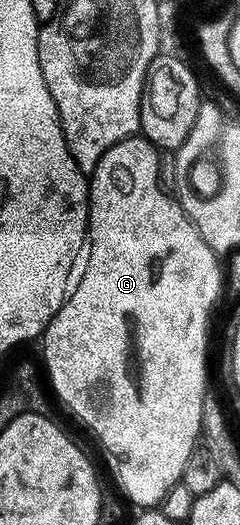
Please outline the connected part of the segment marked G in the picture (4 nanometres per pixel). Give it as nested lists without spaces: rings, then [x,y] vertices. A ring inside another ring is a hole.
[[[142,135],[122,139],[98,163],[98,167],[90,175],[88,187],[88,235],[86,238],[86,257],[84,274],[80,282],[71,286],[64,299],[64,305],[54,315],[52,322],[42,334],[44,341],[44,361],[48,364],[48,377],[52,380],[52,389],[92,428],[92,433],[113,453],[120,457],[116,465],[116,481],[120,489],[136,505],[140,507],[156,507],[170,491],[170,487],[181,484],[184,468],[192,452],[198,448],[202,437],[204,416],[202,407],[206,390],[204,384],[208,381],[208,312],[216,301],[220,289],[222,293],[222,261],[216,250],[209,247],[206,239],[200,237],[194,223],[184,214],[184,208],[179,200],[164,194],[159,171],[161,150],[150,144]]]

